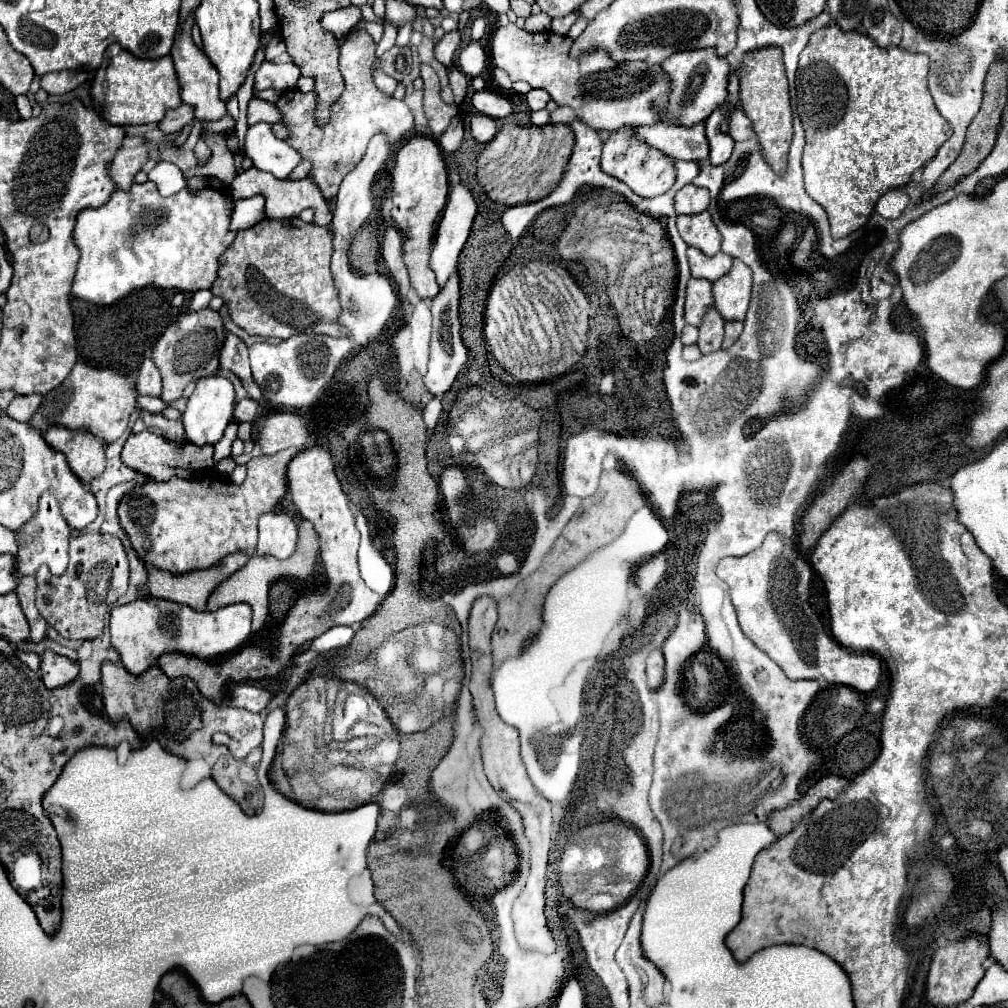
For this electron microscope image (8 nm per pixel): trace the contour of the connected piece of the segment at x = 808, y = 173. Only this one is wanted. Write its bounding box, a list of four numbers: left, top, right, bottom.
[797,25,951,239]

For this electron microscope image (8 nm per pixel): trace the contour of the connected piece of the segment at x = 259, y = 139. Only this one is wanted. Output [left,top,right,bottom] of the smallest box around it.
[245,123,301,179]

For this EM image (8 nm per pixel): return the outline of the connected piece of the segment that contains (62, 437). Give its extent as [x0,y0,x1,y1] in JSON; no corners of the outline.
[45,427,105,483]

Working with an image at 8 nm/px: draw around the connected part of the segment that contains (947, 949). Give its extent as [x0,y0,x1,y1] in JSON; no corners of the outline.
[925,933,989,1007]

